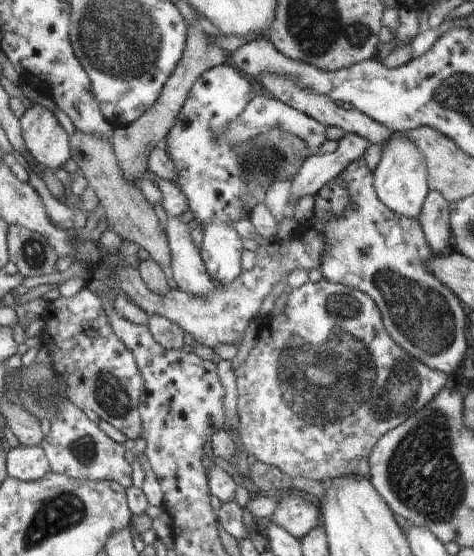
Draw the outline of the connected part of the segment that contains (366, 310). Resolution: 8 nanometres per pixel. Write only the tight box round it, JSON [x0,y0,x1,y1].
[234,278,447,483]

